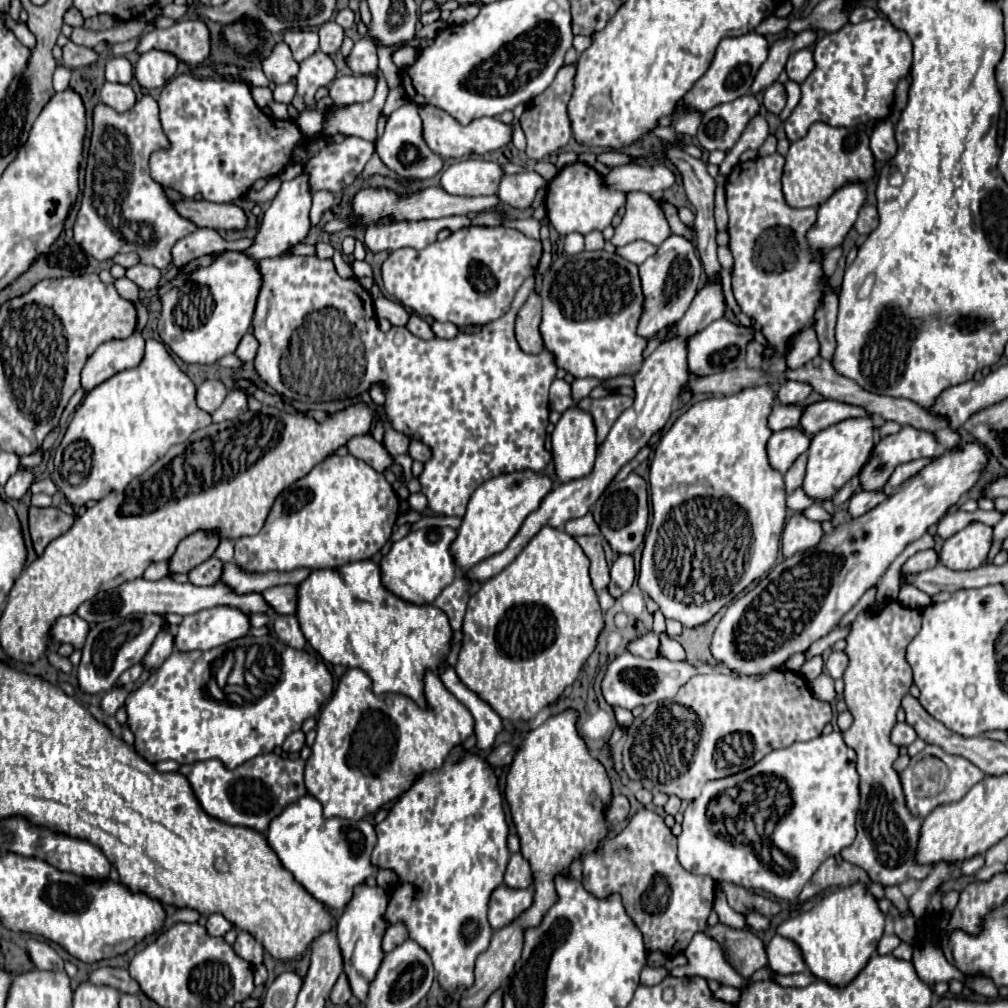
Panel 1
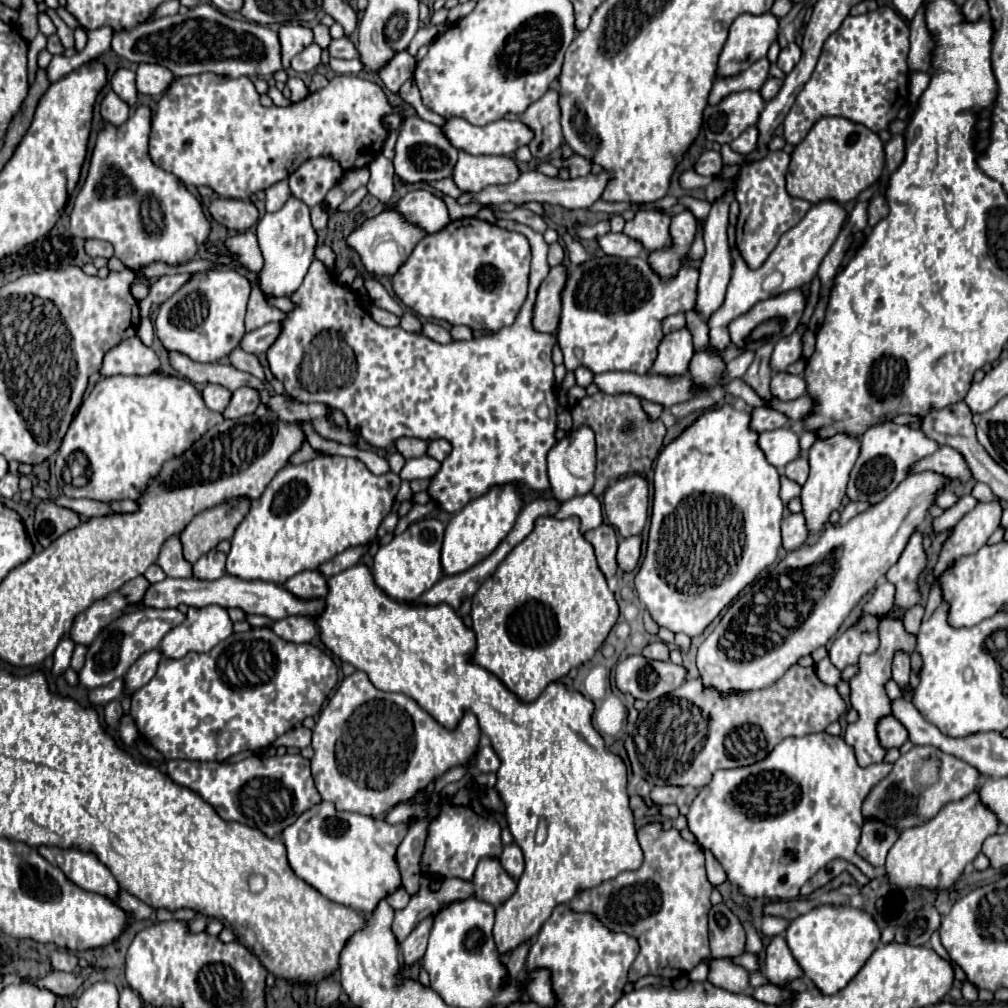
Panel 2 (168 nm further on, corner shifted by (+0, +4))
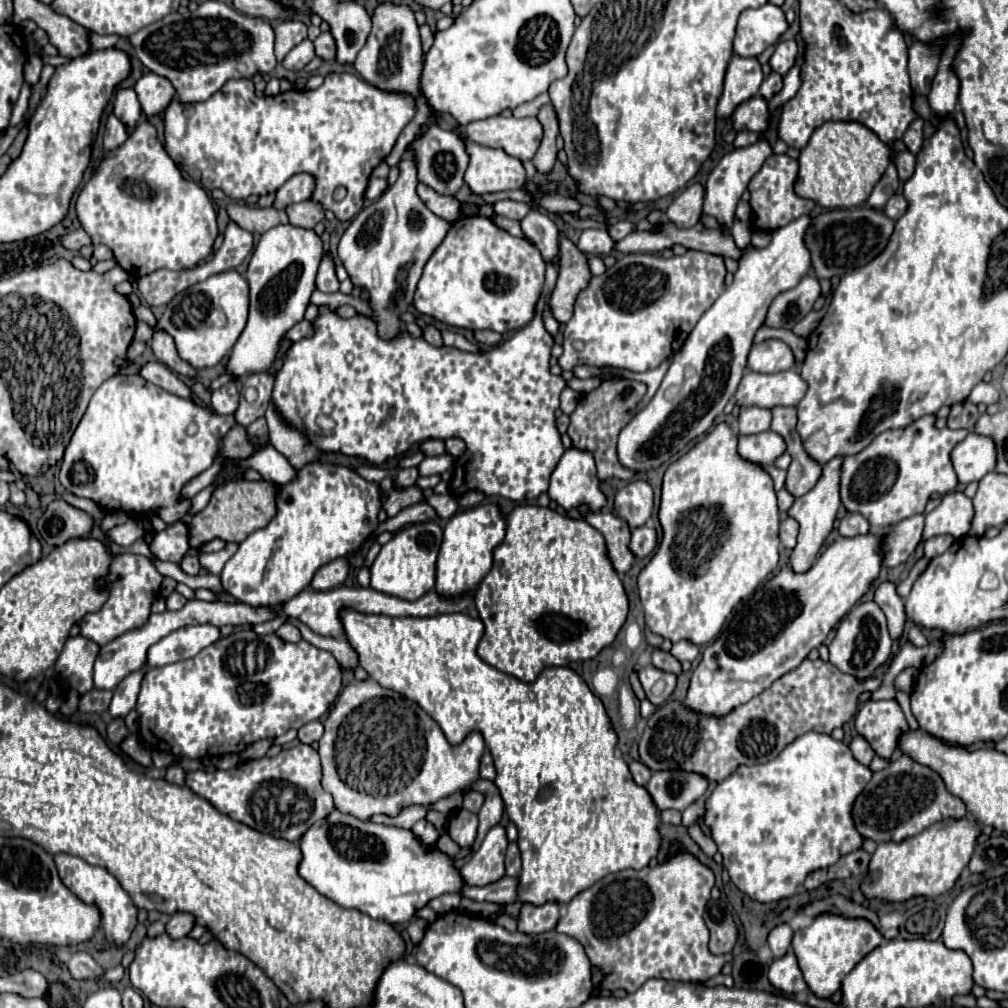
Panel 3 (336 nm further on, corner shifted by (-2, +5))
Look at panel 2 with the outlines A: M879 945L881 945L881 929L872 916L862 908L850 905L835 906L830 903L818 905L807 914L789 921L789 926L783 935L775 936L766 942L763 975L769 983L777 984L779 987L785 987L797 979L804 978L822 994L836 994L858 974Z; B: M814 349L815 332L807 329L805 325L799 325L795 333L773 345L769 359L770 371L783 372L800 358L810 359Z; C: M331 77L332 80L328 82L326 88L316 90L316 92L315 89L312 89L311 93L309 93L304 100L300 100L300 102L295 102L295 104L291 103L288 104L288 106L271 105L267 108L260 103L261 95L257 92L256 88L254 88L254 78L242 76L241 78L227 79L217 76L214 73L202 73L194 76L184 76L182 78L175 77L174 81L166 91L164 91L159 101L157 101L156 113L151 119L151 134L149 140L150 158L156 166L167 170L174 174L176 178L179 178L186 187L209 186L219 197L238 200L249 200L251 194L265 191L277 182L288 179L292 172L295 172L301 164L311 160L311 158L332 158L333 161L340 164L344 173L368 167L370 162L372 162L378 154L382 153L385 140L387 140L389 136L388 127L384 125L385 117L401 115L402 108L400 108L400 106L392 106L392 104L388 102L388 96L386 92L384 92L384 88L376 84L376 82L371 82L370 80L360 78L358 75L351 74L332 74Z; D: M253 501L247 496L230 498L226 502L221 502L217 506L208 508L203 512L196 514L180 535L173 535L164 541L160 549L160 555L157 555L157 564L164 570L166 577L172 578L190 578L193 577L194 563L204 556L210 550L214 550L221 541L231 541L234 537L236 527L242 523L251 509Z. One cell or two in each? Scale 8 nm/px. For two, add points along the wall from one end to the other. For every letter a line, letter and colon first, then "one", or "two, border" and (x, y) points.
A: two, border (783, 935), (793, 958), (802, 970), (803, 977)
B: two, border (806, 328), (801, 334), (802, 357)
C: one
D: two, border (178, 536), (182, 555), (192, 565)

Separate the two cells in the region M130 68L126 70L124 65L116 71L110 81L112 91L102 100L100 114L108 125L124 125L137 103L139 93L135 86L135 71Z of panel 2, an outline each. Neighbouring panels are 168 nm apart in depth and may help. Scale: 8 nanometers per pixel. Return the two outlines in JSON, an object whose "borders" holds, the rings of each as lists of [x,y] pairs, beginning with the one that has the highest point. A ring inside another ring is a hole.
{"borders":[[[[126,65],[119,68],[110,81],[112,91],[133,110],[138,100],[138,91],[135,86],[135,71],[126,70]]],[[[110,91],[102,100],[100,108],[103,122],[117,127],[124,125],[124,122],[128,121],[131,111],[131,108],[124,101],[120,100],[114,91]]]]}

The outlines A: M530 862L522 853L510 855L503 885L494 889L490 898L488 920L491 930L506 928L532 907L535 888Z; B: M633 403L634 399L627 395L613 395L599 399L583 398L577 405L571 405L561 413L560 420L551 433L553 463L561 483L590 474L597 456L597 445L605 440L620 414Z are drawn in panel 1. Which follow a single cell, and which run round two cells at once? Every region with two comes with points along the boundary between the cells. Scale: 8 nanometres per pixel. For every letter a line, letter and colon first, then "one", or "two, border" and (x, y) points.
A: two, border (503, 885), (517, 889), (532, 887)
B: two, border (576, 405), (585, 409), (593, 419), (597, 444)

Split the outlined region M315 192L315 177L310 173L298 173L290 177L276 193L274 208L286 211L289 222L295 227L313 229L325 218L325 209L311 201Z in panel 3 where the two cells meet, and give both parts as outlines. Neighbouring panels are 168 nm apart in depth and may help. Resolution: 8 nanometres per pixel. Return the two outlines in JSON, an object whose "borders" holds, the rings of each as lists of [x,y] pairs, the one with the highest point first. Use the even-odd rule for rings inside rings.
{"borders":[[[[298,173],[290,177],[276,193],[274,208],[284,210],[288,205],[311,200],[315,192],[315,177],[310,173]]],[[[311,200],[288,205],[283,211],[286,211],[289,222],[295,227],[313,229],[317,223],[325,219],[324,207]]]]}

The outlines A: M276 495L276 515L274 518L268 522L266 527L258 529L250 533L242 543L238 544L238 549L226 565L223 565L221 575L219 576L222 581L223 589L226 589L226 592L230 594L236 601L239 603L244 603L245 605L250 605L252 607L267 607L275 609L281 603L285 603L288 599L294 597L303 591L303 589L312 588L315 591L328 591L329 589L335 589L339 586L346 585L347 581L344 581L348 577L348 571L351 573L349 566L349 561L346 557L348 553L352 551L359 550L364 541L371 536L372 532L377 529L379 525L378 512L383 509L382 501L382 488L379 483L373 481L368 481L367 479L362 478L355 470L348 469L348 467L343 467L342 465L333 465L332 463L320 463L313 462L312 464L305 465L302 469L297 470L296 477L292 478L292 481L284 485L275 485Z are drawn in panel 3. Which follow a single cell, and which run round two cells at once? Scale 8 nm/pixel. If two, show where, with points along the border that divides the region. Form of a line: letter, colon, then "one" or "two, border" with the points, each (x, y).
A: two, border (345, 558), (343, 556), (334, 558), (319, 567), (308, 583), (309, 587)

